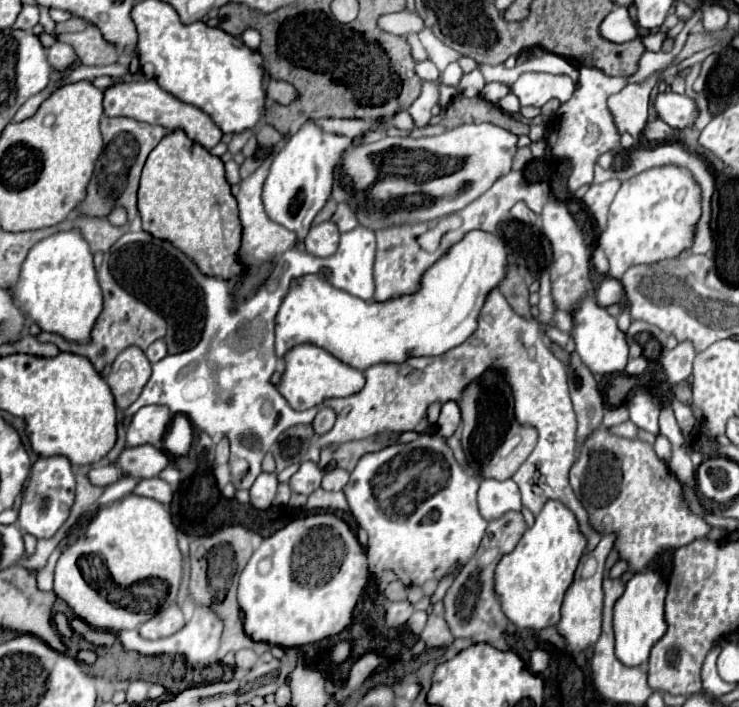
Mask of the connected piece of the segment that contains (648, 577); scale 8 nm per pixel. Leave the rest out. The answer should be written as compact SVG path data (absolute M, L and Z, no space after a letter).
M641 571L635 573L627 583L625 583L625 591L619 597L619 601L615 603L615 655L621 663L635 667L641 665L649 659L649 649L653 647L653 643L657 643L665 631L665 617L663 617L663 601L665 601L665 593L667 593L667 583L665 579L653 571Z

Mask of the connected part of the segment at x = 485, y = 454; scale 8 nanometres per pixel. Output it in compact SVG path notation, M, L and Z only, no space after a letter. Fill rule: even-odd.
M487 371L481 379L469 385L459 401L463 427L461 427L461 449L467 457L467 467L473 473L479 469L479 477L509 479L519 469L519 465L529 457L537 443L537 431L533 427L523 427L513 417L511 389L503 383L503 377L495 371Z

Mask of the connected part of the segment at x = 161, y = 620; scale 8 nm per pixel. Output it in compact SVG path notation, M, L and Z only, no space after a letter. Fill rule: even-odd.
M171 605L169 609L161 609L155 617L143 623L139 627L139 635L145 639L161 639L161 637L173 635L183 625L185 625L185 619L183 619L181 609L177 605Z

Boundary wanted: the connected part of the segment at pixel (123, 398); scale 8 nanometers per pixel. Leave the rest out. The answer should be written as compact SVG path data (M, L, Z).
M131 347L119 353L119 357L113 361L111 375L107 377L107 383L115 395L119 411L127 409L139 397L149 377L151 377L151 361L147 361L143 349Z

